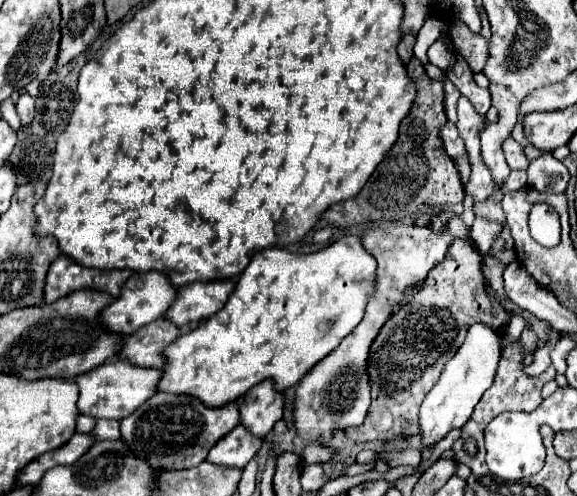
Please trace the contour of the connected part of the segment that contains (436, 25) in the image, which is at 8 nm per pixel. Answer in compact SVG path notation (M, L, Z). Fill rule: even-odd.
M430 16L422 30L418 32L418 40L416 40L416 46L414 46L414 56L422 62L422 64L428 64L428 56L426 56L426 50L446 32L446 24L436 18L436 16Z

